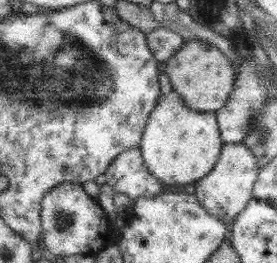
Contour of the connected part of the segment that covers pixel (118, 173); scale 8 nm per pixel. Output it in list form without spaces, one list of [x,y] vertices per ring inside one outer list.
[[[140,148],[121,153],[105,177],[105,183],[115,192],[123,193],[134,202],[140,197],[156,198],[165,192],[165,184],[148,169]]]

